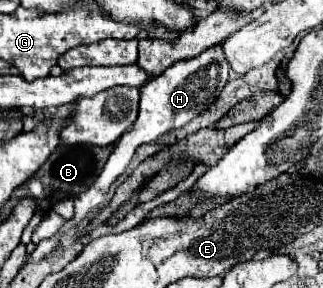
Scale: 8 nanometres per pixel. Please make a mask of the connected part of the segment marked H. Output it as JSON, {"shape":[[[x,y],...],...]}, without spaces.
{"shape":[[[214,46],[212,50],[204,50],[204,54],[200,54],[196,58],[176,62],[164,74],[160,74],[156,78],[150,78],[144,86],[140,86],[140,110],[138,110],[134,126],[126,134],[122,134],[122,138],[112,146],[112,152],[110,152],[102,172],[92,182],[92,186],[88,190],[80,192],[80,196],[74,198],[74,218],[66,220],[66,224],[52,238],[42,240],[36,246],[36,250],[32,254],[28,254],[26,262],[40,262],[40,260],[44,260],[50,252],[56,250],[56,246],[60,244],[60,238],[64,236],[64,232],[68,232],[70,228],[80,226],[80,222],[92,210],[104,208],[104,198],[106,198],[106,192],[108,192],[110,184],[126,170],[126,166],[130,164],[136,148],[140,144],[144,144],[144,142],[152,142],[152,140],[160,138],[166,132],[182,128],[192,118],[196,118],[200,112],[204,112],[210,104],[214,104],[218,100],[224,84],[228,82],[228,72],[230,72],[230,66],[228,66],[228,62],[224,62],[224,56],[220,54],[220,46]]]}

